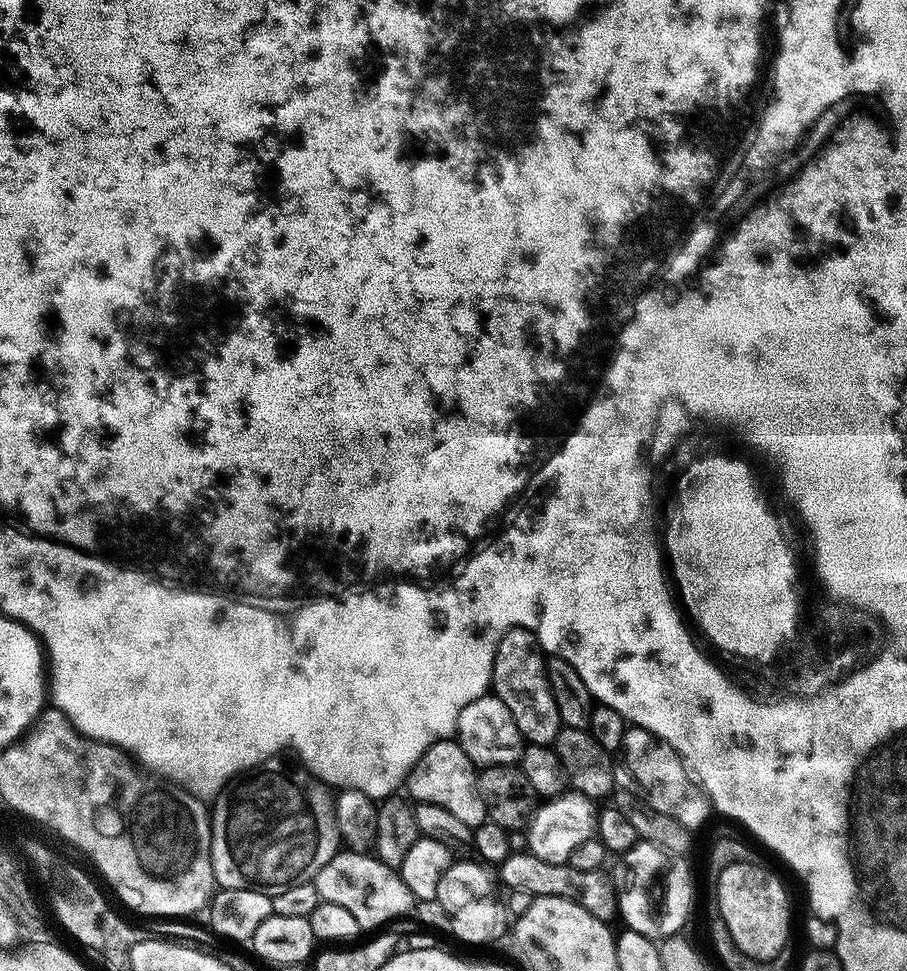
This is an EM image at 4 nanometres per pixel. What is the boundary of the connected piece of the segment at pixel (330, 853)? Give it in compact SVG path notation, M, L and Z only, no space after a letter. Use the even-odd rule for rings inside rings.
M280 759L266 760L256 768L249 768L245 772L241 772L235 783L231 785L230 793L232 792L232 797L227 800L227 795L221 794L216 797L211 805L212 873L220 888L253 888L263 892L265 890L279 890L286 886L298 886L298 882L306 882L307 880L315 881L318 870L322 870L322 866L326 866L326 862L330 862L330 858L334 858L336 853L341 851L342 841L338 830L338 822L336 821L336 802L333 789L317 780L311 772L303 767L288 768L287 762Z

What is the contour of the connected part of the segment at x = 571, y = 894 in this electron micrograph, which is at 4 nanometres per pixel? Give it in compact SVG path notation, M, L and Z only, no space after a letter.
M527 850L513 851L512 855L507 856L498 866L500 872L499 883L505 884L505 889L513 892L525 892L534 896L561 896L567 900L578 902L594 918L605 922L615 921L618 916L618 892L610 881L604 877L603 871L583 872L574 870L574 866L567 864L555 864L554 862L542 862L532 852Z

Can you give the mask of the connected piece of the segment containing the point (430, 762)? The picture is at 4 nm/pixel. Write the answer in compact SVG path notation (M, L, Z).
M455 739L439 740L420 756L420 760L410 770L406 781L406 792L413 801L422 804L442 806L442 810L456 815L461 822L466 822L475 830L489 820L486 802L480 793L477 765L466 758L466 750Z

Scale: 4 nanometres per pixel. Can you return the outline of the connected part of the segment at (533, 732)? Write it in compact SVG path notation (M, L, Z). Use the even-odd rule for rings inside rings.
M512 628L500 639L494 654L490 688L499 700L506 702L506 710L514 714L514 722L518 722L518 730L528 744L555 745L556 735L562 727L558 702L554 702L554 694L550 690L545 653L530 629Z

